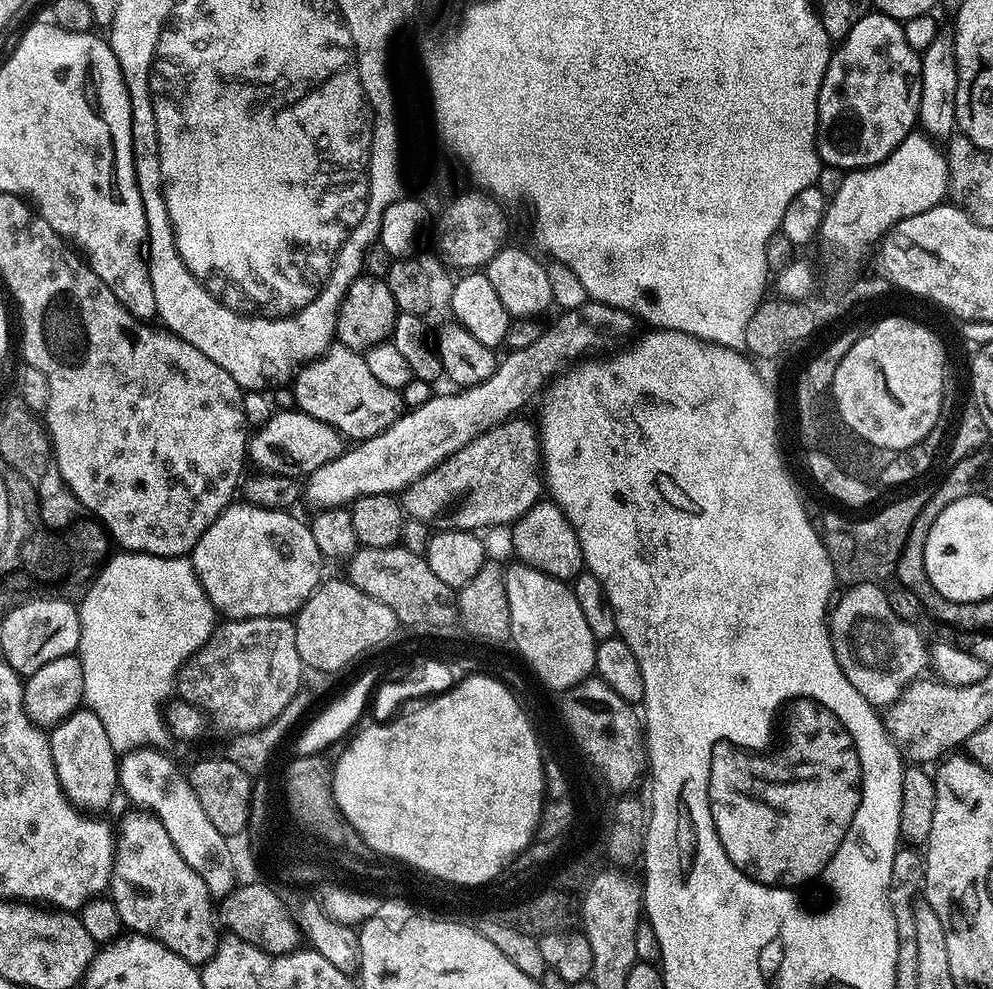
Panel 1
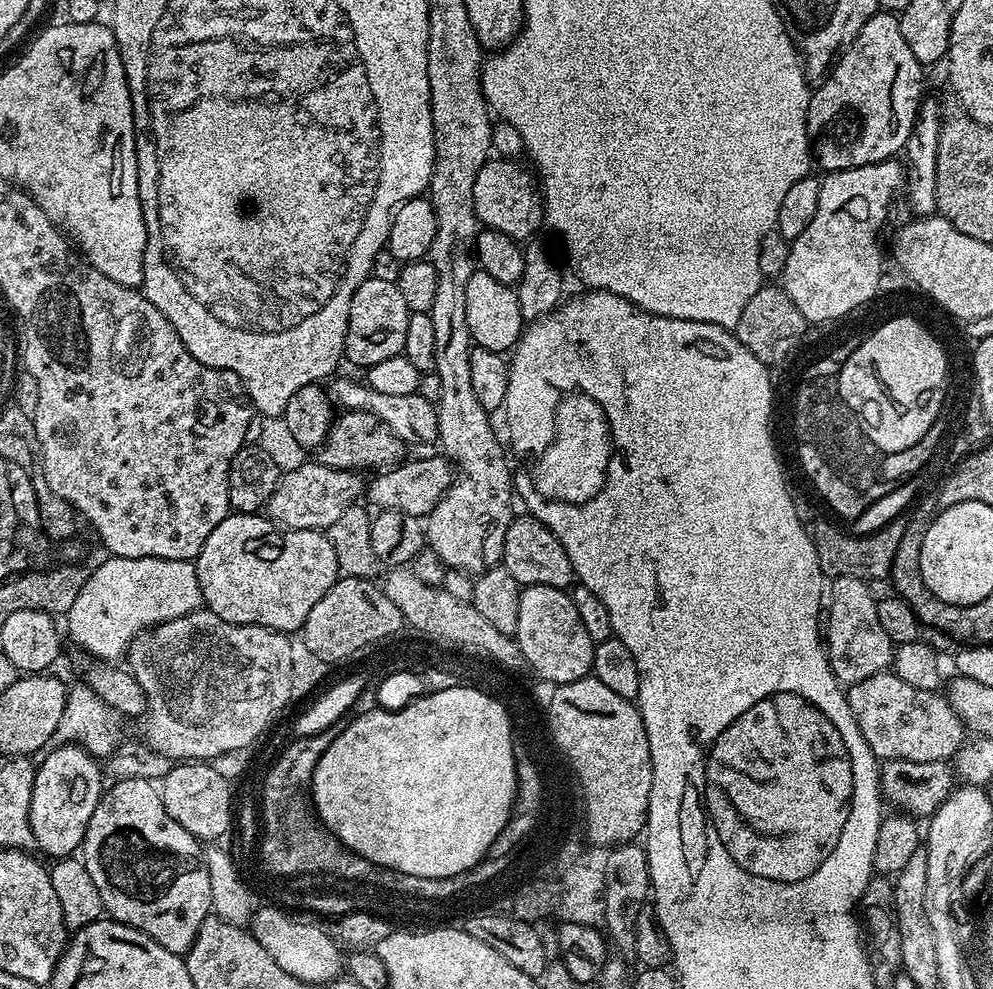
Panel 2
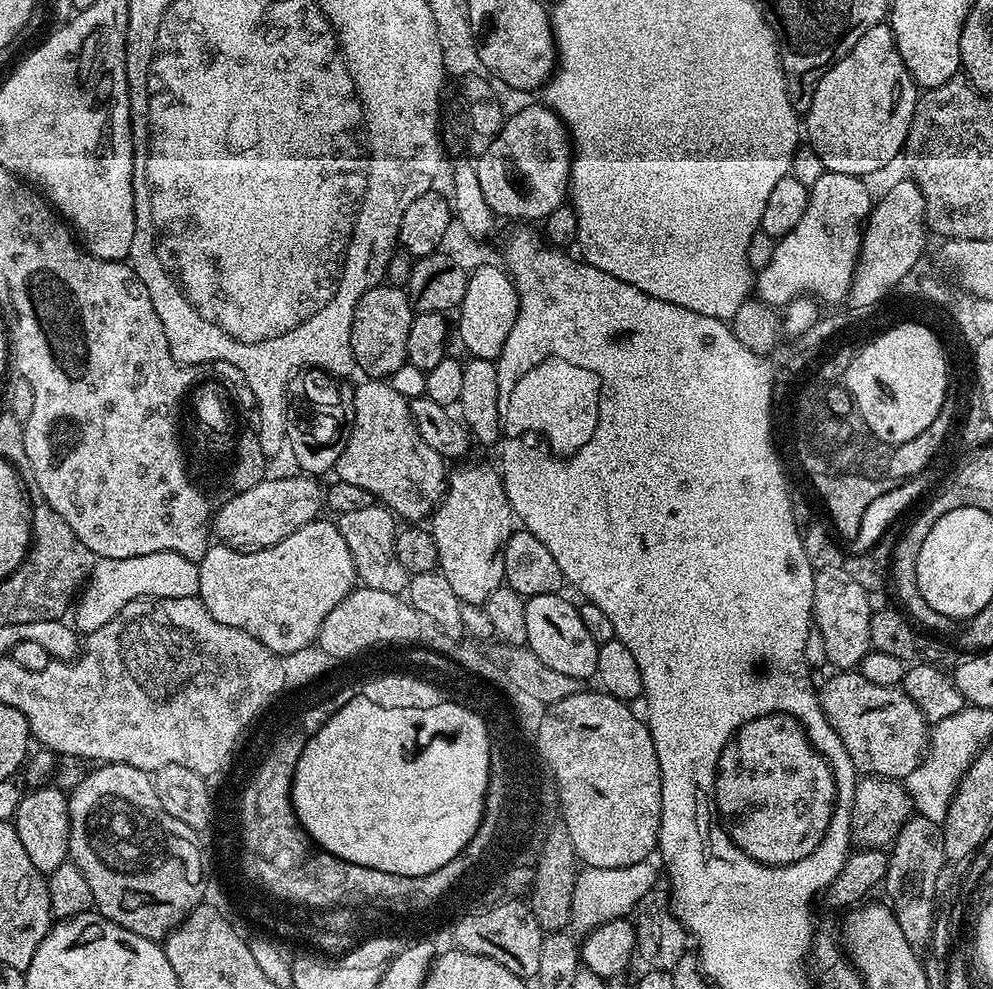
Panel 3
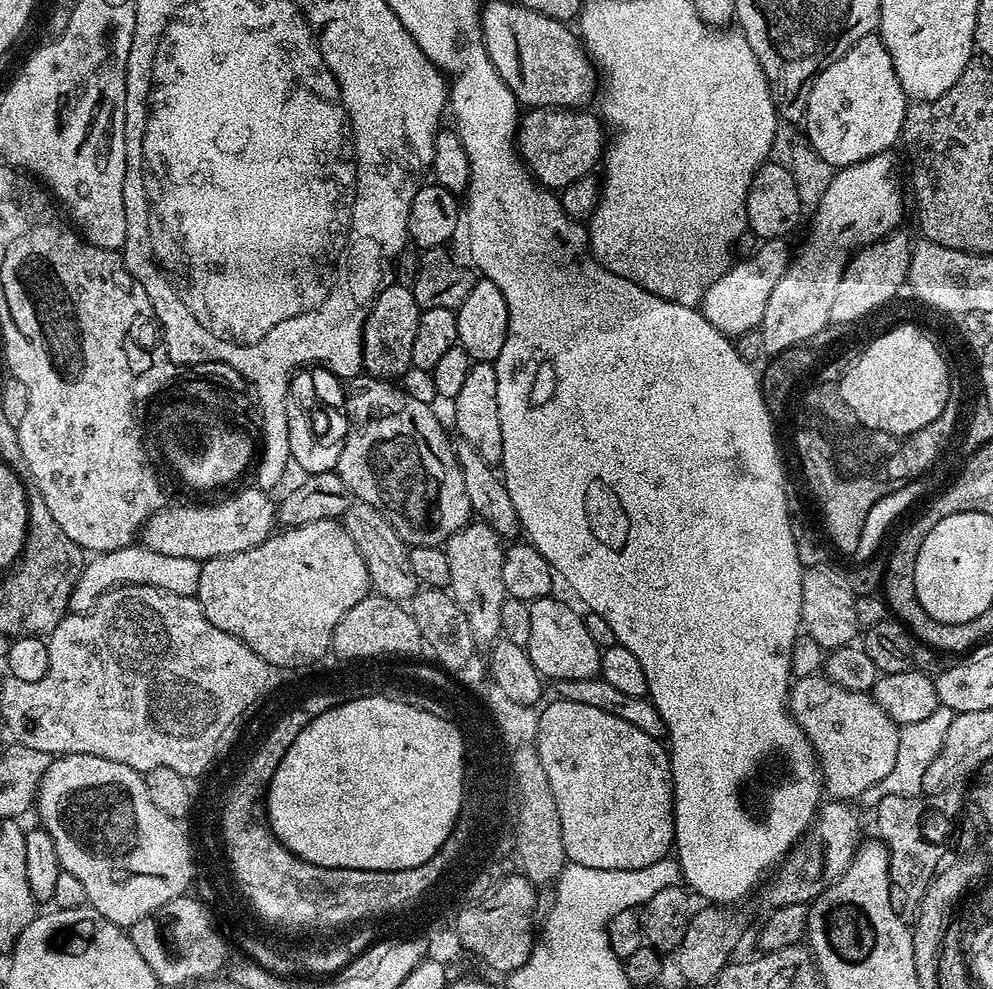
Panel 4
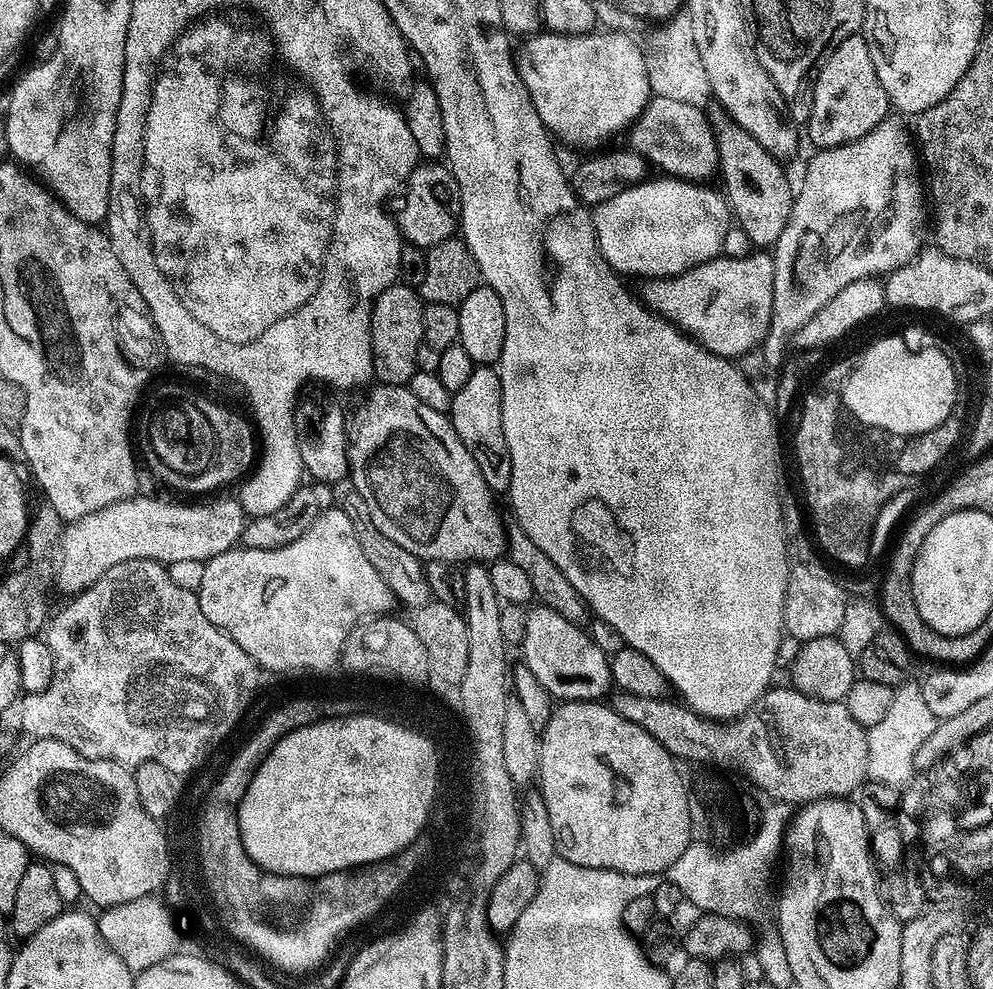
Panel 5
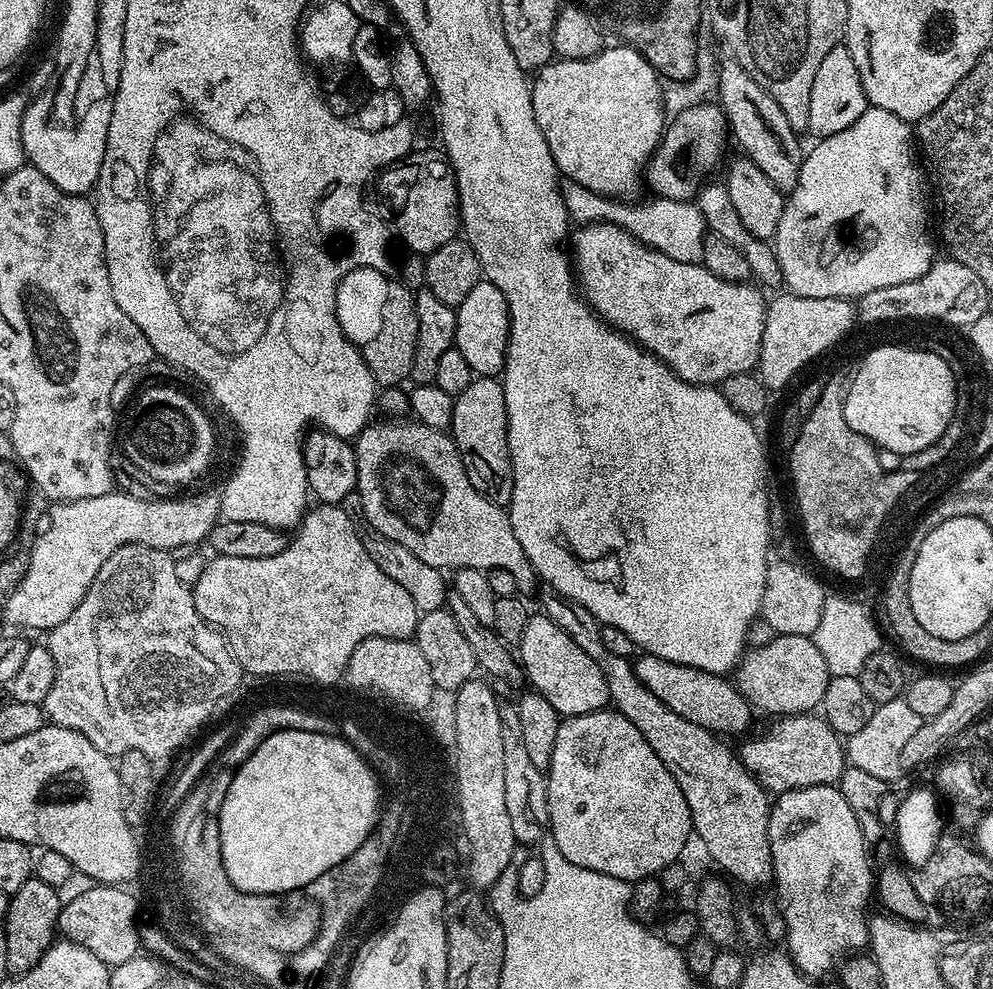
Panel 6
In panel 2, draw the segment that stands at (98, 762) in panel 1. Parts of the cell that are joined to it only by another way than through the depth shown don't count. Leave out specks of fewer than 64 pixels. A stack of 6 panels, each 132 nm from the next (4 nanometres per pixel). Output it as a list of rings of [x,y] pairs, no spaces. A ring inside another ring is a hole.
[[[74,744],[56,746],[36,768],[30,800],[30,830],[35,847],[51,858],[71,856],[83,845],[86,826],[106,791],[105,777],[97,757]]]

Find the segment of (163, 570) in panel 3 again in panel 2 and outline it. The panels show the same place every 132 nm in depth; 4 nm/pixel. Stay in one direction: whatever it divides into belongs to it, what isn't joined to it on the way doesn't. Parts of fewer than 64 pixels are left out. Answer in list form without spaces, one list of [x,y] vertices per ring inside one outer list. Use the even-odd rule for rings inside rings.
[[[109,555],[108,560],[104,560],[95,569],[89,571],[88,580],[82,586],[82,590],[78,594],[78,598],[74,598],[74,606],[70,606],[70,610],[66,613],[66,621],[68,620],[68,628],[66,624],[66,632],[72,635],[73,640],[81,644],[86,651],[100,662],[116,662],[120,656],[123,657],[128,649],[132,646],[132,641],[140,635],[141,632],[148,631],[149,628],[154,628],[162,622],[170,622],[174,618],[182,618],[186,614],[195,612],[201,607],[200,587],[198,586],[198,574],[196,573],[196,565],[190,560],[163,560],[162,558],[122,558],[121,556]]]

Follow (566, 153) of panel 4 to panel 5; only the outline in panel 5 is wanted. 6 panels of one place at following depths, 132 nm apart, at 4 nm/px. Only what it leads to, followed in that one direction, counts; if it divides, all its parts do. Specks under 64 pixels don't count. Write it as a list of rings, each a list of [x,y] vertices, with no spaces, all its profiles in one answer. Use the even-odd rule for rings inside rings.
[[[653,95],[642,114],[627,129],[627,147],[643,156],[649,165],[660,164],[660,172],[673,178],[693,182],[707,181],[707,176],[717,173],[720,151],[716,149],[716,132],[704,117],[704,108],[678,98]]]

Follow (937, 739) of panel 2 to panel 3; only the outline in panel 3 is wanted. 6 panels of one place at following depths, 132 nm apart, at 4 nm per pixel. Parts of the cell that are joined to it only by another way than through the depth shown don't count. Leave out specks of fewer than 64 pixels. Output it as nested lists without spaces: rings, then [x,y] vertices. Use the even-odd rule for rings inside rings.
[[[840,670],[832,675],[836,676],[819,685],[820,709],[842,738],[857,773],[903,781],[919,766],[930,744],[930,724],[922,710],[914,706],[903,687],[877,686],[859,670]]]

